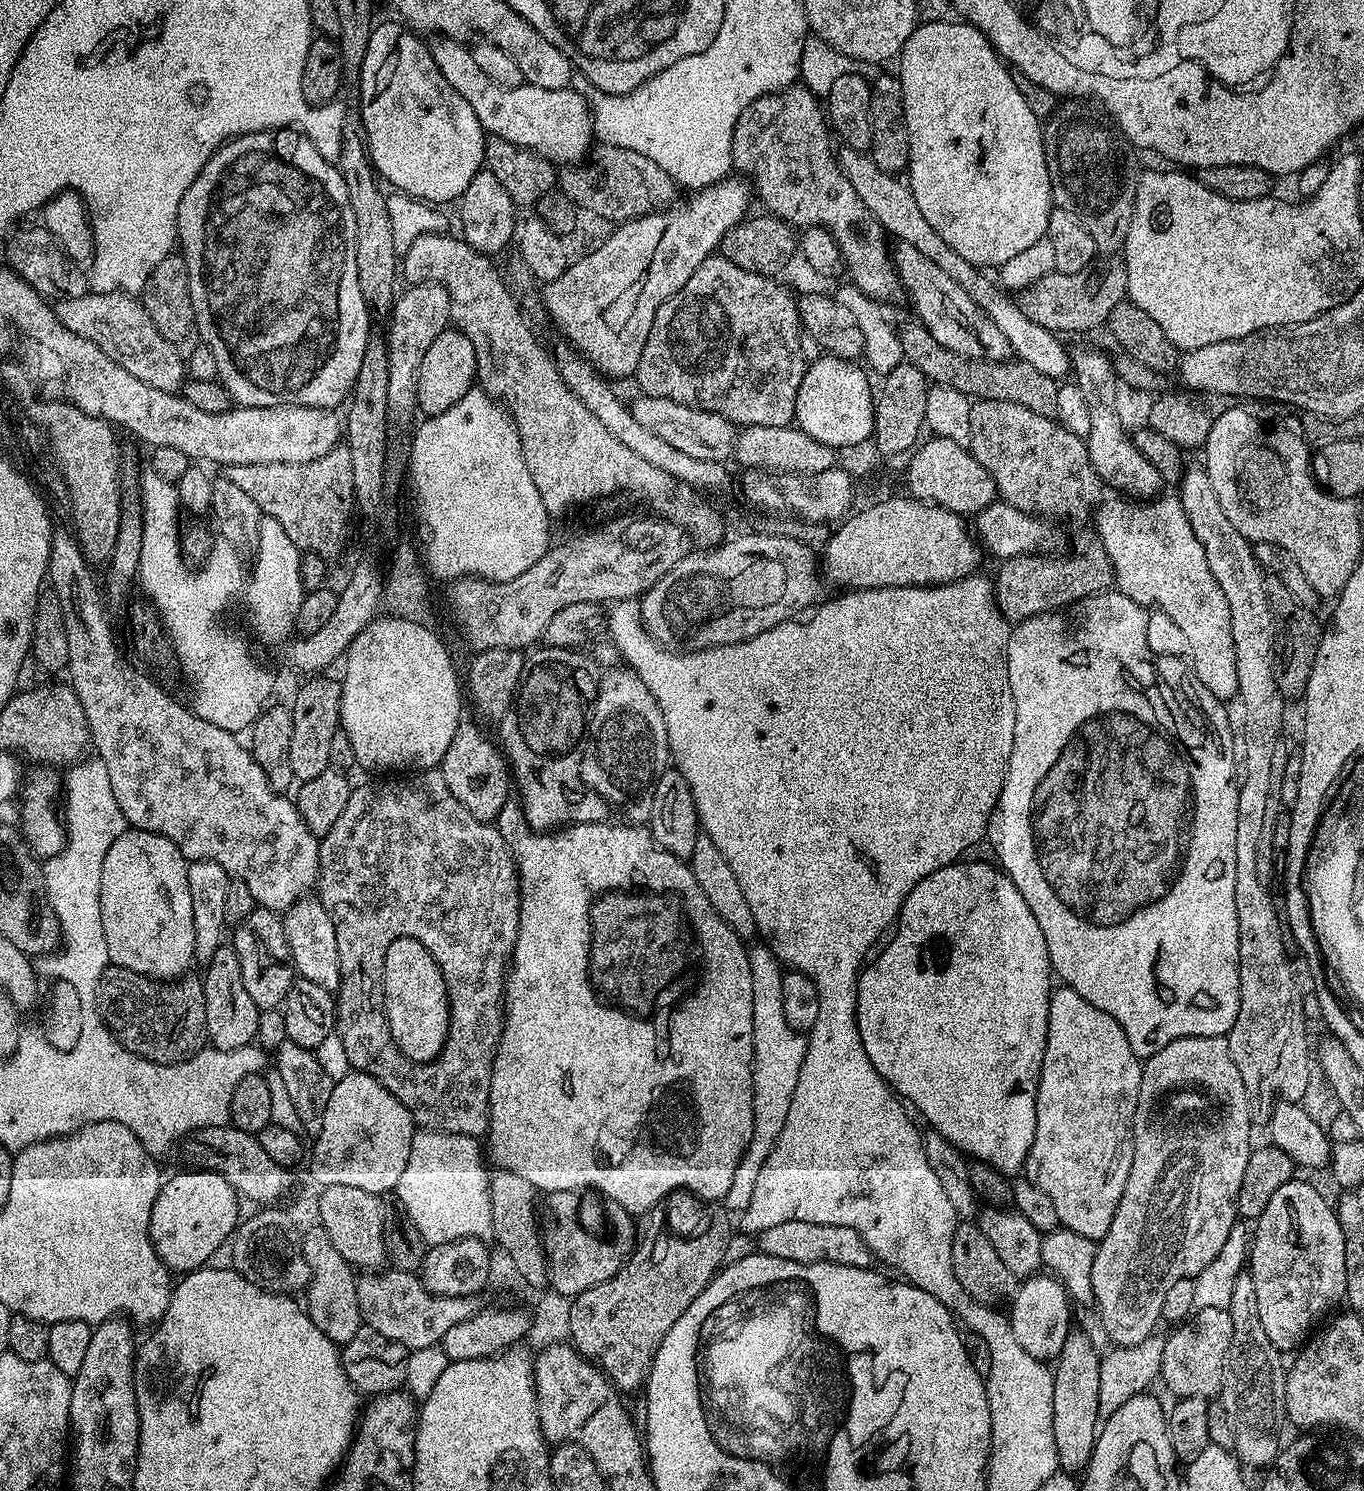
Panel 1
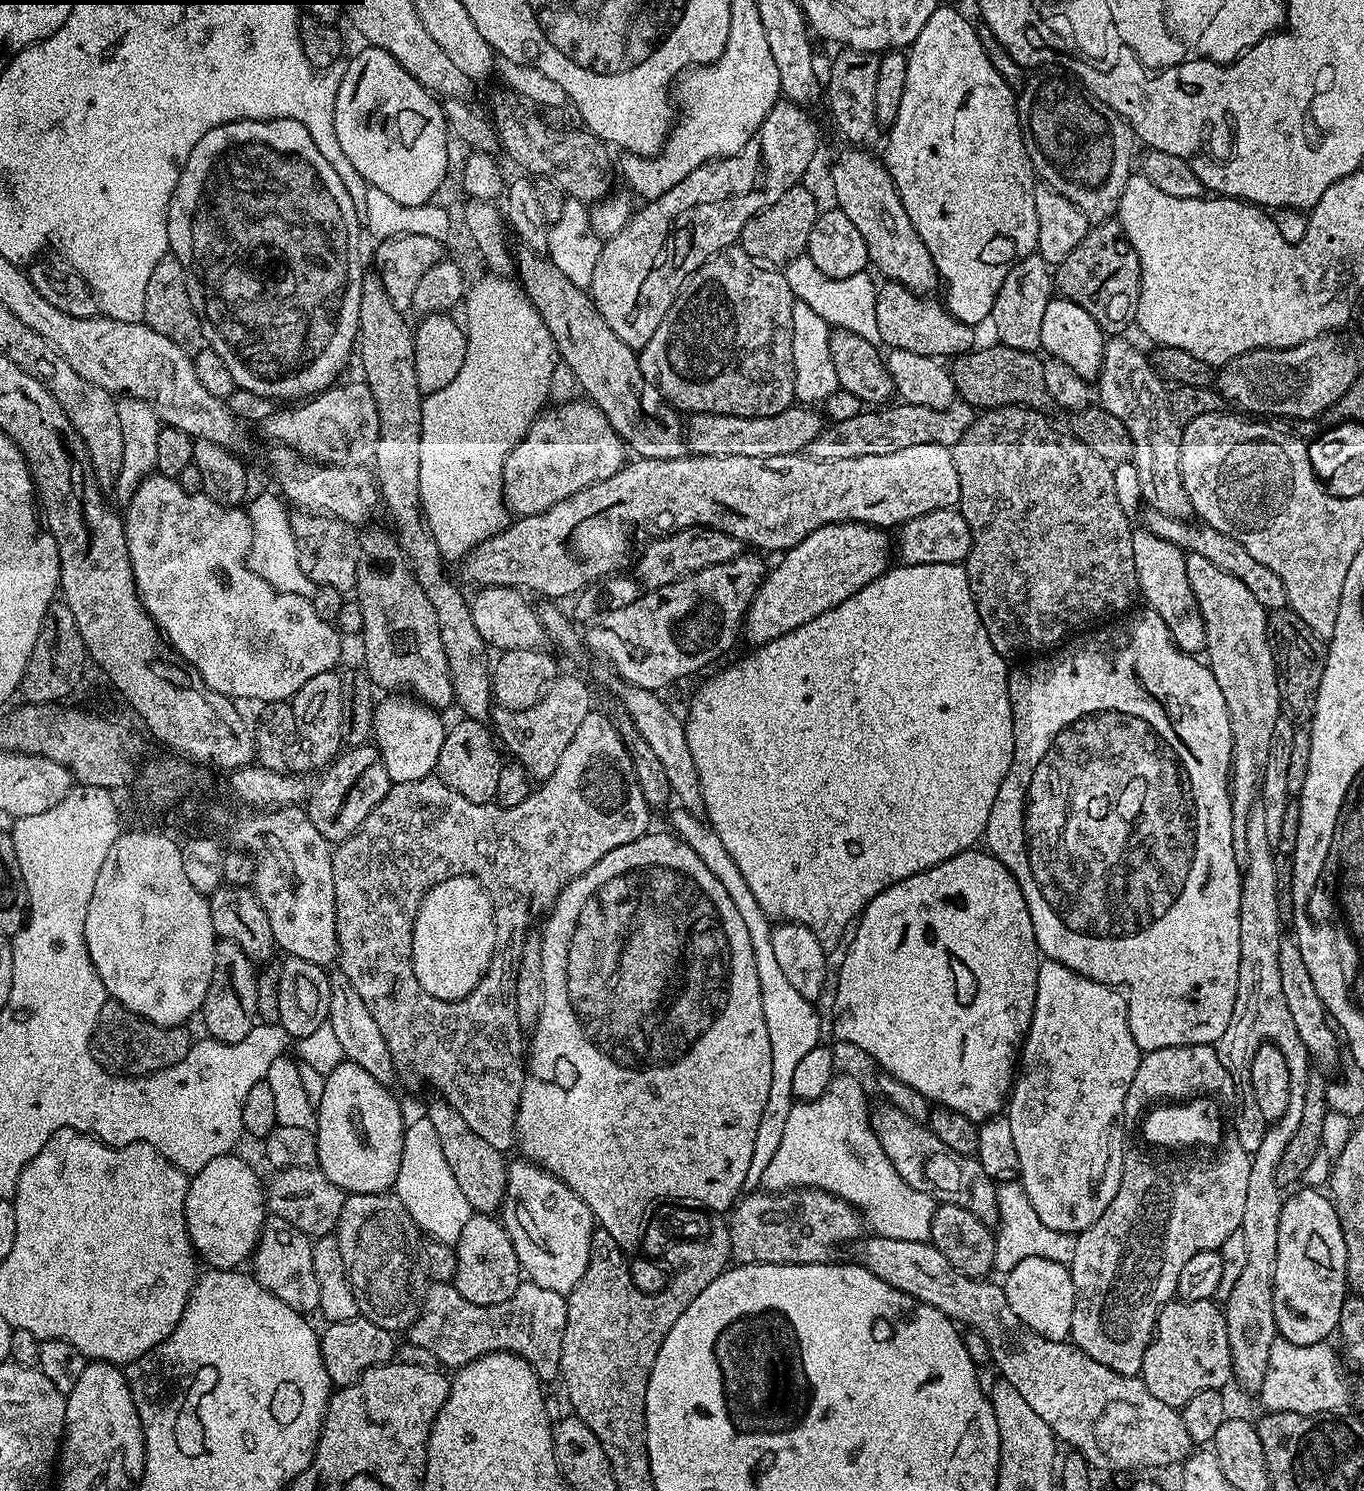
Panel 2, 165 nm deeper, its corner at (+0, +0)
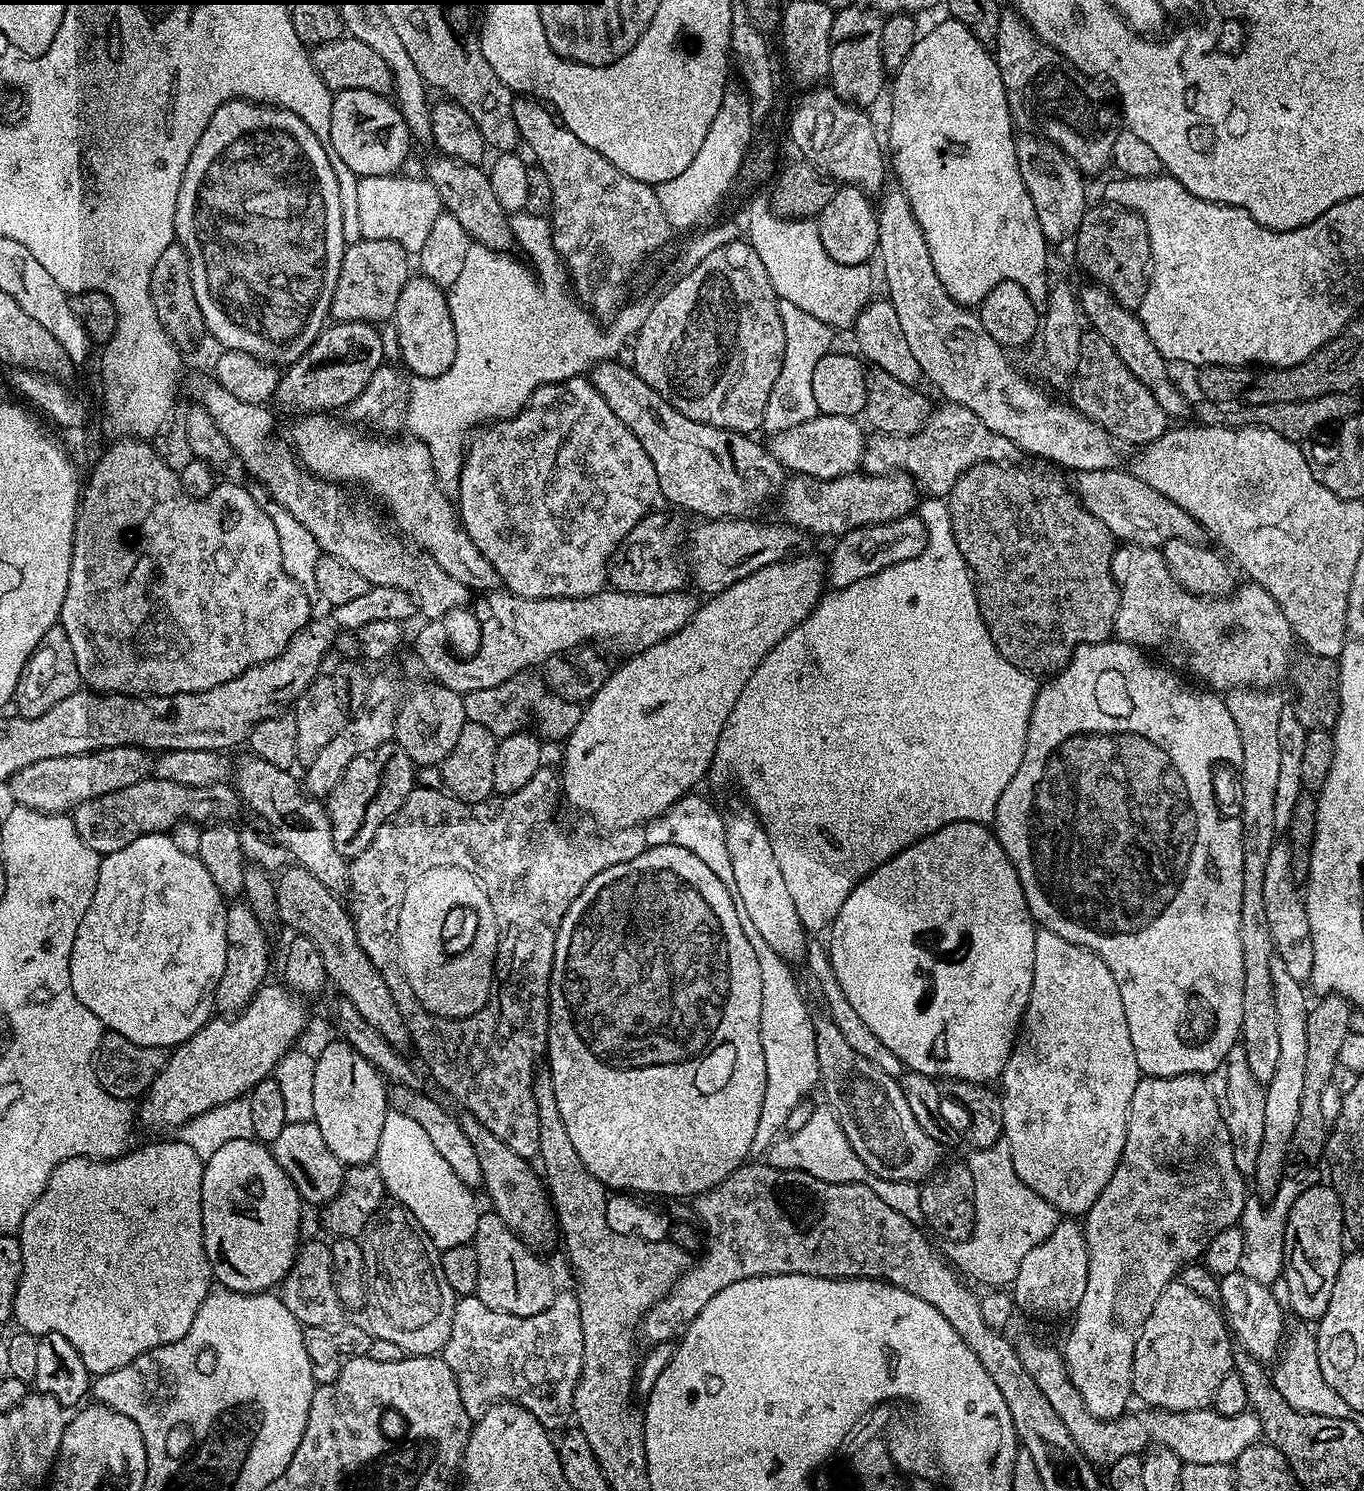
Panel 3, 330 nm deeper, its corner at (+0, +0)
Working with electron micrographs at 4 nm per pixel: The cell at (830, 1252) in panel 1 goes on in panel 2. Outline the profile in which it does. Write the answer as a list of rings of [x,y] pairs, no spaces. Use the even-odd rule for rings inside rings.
[[[868,1234],[859,1241],[855,1259],[870,1274],[882,1278],[894,1290],[902,1290],[902,1294],[910,1294],[912,1300],[921,1300],[934,1310],[942,1310],[957,1325],[965,1329],[973,1328],[989,1344],[992,1355],[991,1363],[1000,1371],[999,1375],[1026,1398],[1026,1403],[1034,1409],[1034,1414],[1050,1426],[1052,1435],[1057,1441],[1069,1444],[1069,1449],[1075,1450],[1085,1457],[1088,1463],[1098,1473],[1128,1472],[1131,1468],[1168,1468],[1171,1464],[1183,1465],[1193,1451],[1194,1443],[1183,1424],[1181,1413],[1175,1408],[1166,1406],[1166,1402],[1154,1398],[1150,1390],[1146,1390],[1139,1376],[1123,1376],[1102,1362],[1094,1362],[1081,1348],[1063,1340],[1047,1340],[1042,1338],[1014,1310],[1010,1310],[1010,1302],[1006,1302],[1006,1294],[999,1283],[991,1284],[991,1279],[977,1278],[962,1274],[946,1260],[942,1250],[938,1250],[927,1240],[918,1242],[902,1242],[898,1238],[886,1238]]]

